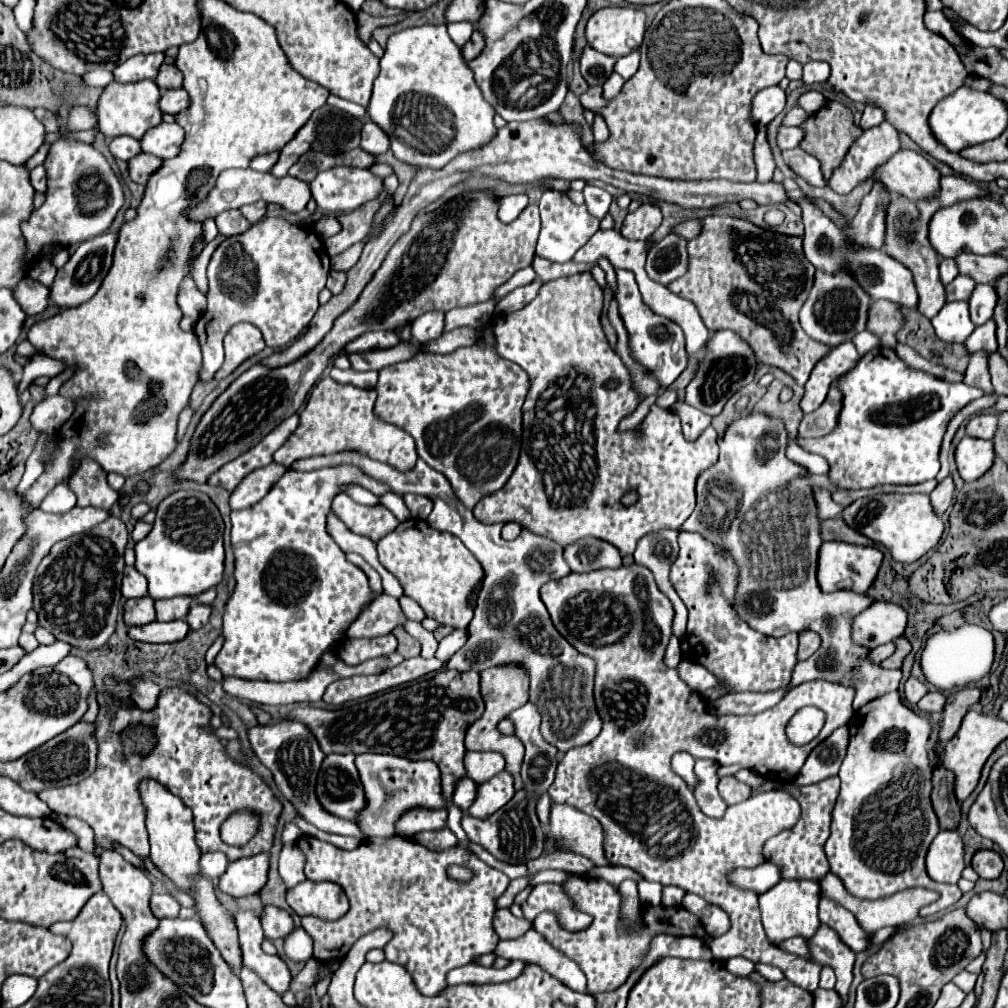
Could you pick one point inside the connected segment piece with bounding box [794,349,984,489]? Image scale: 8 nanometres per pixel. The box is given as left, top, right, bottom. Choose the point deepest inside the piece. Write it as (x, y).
(890, 427)

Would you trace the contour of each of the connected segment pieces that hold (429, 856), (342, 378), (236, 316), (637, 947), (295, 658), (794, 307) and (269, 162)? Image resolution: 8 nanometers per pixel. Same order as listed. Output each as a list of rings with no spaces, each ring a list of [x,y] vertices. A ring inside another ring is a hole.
[[[298,837],[298,849],[304,853],[304,875],[310,881],[332,881],[340,883],[346,891],[350,901],[350,909],[342,919],[324,921],[324,919],[302,919],[302,927],[314,939],[314,957],[322,963],[340,961],[348,953],[348,949],[372,929],[392,929],[394,937],[384,947],[386,959],[390,963],[398,963],[406,967],[412,975],[416,987],[424,995],[438,995],[446,987],[446,973],[454,967],[470,963],[474,957],[482,953],[492,953],[498,943],[498,935],[492,929],[492,915],[496,911],[498,897],[510,885],[510,879],[488,867],[484,861],[476,859],[468,849],[444,849],[444,851],[430,851],[424,845],[406,839],[406,837],[390,837],[390,839],[366,839],[354,851],[342,851],[330,843],[312,837]],[[450,865],[462,865],[472,871],[470,881],[458,881],[448,875]]]
[[[332,369],[330,371],[330,377],[334,381],[340,381],[340,383],[352,383],[352,385],[358,385],[358,387],[374,387],[376,385],[376,379],[378,379],[378,371],[364,371],[364,373],[358,373],[358,371],[340,371],[340,369]]]
[[[264,217],[256,225],[252,225],[246,233],[234,235],[224,239],[216,251],[212,253],[210,265],[208,265],[208,309],[204,313],[202,329],[196,329],[196,337],[202,347],[204,355],[204,367],[200,371],[200,379],[208,381],[214,377],[218,367],[224,361],[224,349],[222,339],[228,333],[228,329],[236,323],[252,323],[256,325],[268,347],[284,347],[292,343],[312,321],[316,309],[318,309],[318,293],[326,287],[326,277],[330,271],[330,259],[328,253],[322,251],[322,239],[312,227],[300,227],[292,221],[286,221],[282,217]]]
[[[576,875],[568,883],[564,883],[564,889],[572,897],[572,901],[580,907],[580,911],[593,916],[592,925],[586,931],[578,931],[578,933],[562,931],[552,913],[538,915],[532,925],[554,949],[568,955],[568,959],[572,959],[580,965],[580,969],[588,977],[590,993],[614,991],[616,987],[620,987],[628,979],[632,969],[638,967],[640,959],[644,957],[644,953],[648,949],[652,935],[668,933],[675,936],[690,936],[692,927],[698,923],[698,919],[682,907],[670,907],[670,909],[660,907],[660,905],[658,907],[641,907],[640,925],[632,933],[624,933],[618,927],[620,893],[612,885],[608,885],[602,879],[586,879],[582,875]]]
[[[354,467],[318,469],[310,473],[288,473],[260,499],[256,505],[232,511],[232,551],[234,551],[234,577],[236,587],[224,605],[224,645],[216,655],[214,665],[224,677],[240,679],[266,679],[266,681],[292,681],[304,679],[318,663],[318,657],[332,645],[342,643],[342,631],[358,617],[362,605],[370,599],[372,591],[368,577],[362,569],[346,561],[344,551],[326,533],[326,513],[336,497],[340,485],[358,483],[374,495],[388,491],[384,483],[370,479]]]
[[[708,215],[700,219],[702,231],[698,237],[688,241],[688,273],[668,285],[668,289],[698,307],[698,313],[704,325],[710,331],[732,329],[748,341],[750,349],[756,353],[756,361],[762,365],[772,365],[788,373],[798,385],[808,381],[812,367],[822,359],[830,345],[818,343],[804,335],[804,329],[798,323],[798,313],[812,291],[812,281],[816,269],[804,257],[802,237],[782,235],[772,229],[758,227],[744,219],[734,219],[726,215]]]
[[[266,153],[266,155],[260,155],[260,157],[254,157],[250,161],[250,169],[254,171],[262,171],[262,173],[268,173],[272,169],[272,165],[276,163],[278,159],[278,153]]]

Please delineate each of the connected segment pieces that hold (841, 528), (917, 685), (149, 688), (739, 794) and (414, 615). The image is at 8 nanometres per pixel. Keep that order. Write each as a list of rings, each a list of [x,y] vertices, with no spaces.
[[[840,517],[820,521],[820,535],[822,535],[822,541],[844,541],[844,543],[856,543],[856,545],[872,545],[872,541],[868,541],[864,535],[850,529]]]
[[[910,677],[910,679],[904,683],[904,699],[906,699],[906,703],[908,703],[910,707],[914,707],[916,701],[920,701],[922,695],[926,695],[926,691],[928,691],[926,685],[920,683],[920,681],[914,679],[914,677]]]
[[[132,679],[134,683],[134,703],[148,711],[148,709],[154,709],[158,705],[158,697],[160,697],[160,687],[152,681],[146,681],[146,679]]]
[[[722,777],[720,783],[718,783],[718,791],[720,791],[722,799],[724,799],[728,805],[746,801],[746,799],[750,799],[750,795],[752,795],[752,787],[750,787],[750,785],[744,785],[742,781],[736,781],[734,777]]]
[[[400,597],[400,607],[402,607],[404,615],[406,615],[410,621],[422,621],[422,619],[426,617],[424,611],[422,611],[422,607],[420,607],[416,601],[412,601],[410,597]]]

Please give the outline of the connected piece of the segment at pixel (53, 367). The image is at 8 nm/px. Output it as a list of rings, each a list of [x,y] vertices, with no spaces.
[[[34,353],[28,357],[28,363],[24,365],[23,377],[18,385],[19,394],[29,388],[30,383],[40,377],[40,375],[48,375],[48,377],[56,377],[58,373],[64,371],[64,363],[56,361],[44,353]]]

